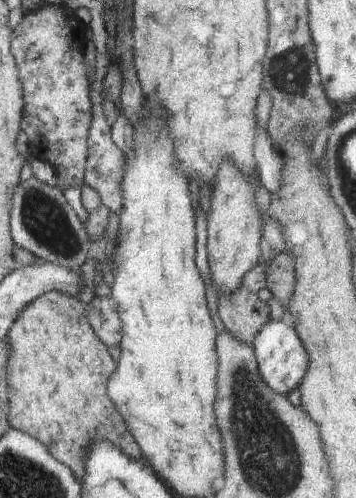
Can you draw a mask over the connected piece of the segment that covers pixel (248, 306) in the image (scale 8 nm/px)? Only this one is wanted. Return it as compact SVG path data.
M242 286L232 294L219 292L217 308L225 331L251 347L260 329L270 320L268 303Z

